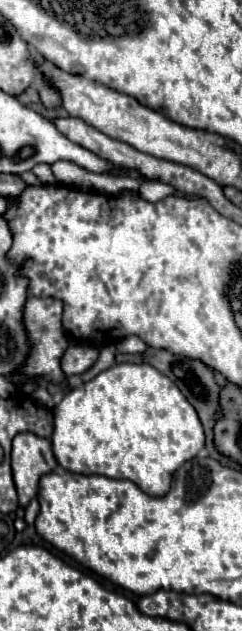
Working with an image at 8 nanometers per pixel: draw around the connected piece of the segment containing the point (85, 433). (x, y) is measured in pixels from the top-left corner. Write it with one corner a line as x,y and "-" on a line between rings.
120,363
64,395
64,399
54,407
54,433
50,441
56,461
66,471
128,479
144,493
160,497
170,489
172,473
184,461
196,457
204,447
204,431
194,407
186,401
186,397
182,397
178,387
166,375
146,363

